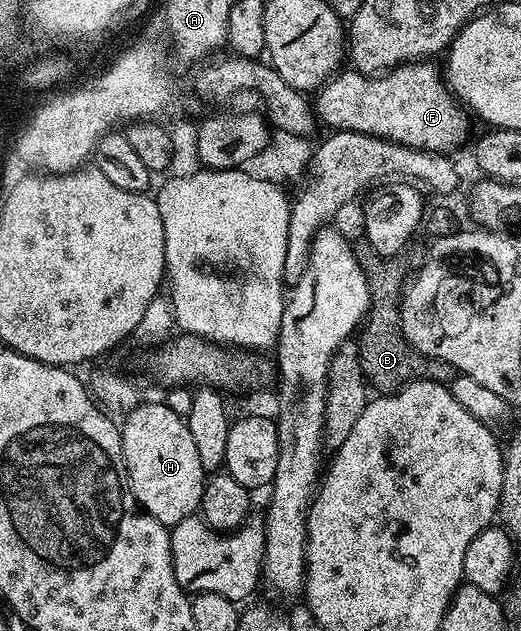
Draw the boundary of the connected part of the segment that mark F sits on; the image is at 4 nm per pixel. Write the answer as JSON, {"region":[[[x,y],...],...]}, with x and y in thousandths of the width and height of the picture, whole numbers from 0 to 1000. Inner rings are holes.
{"region":[[[777,98],[726,120],[660,109],[603,151],[605,185],[643,209],[693,209],[795,238],[825,238],[829,244],[868,241],[896,219],[900,181],[866,147],[845,106],[841,111],[831,100]]]}

